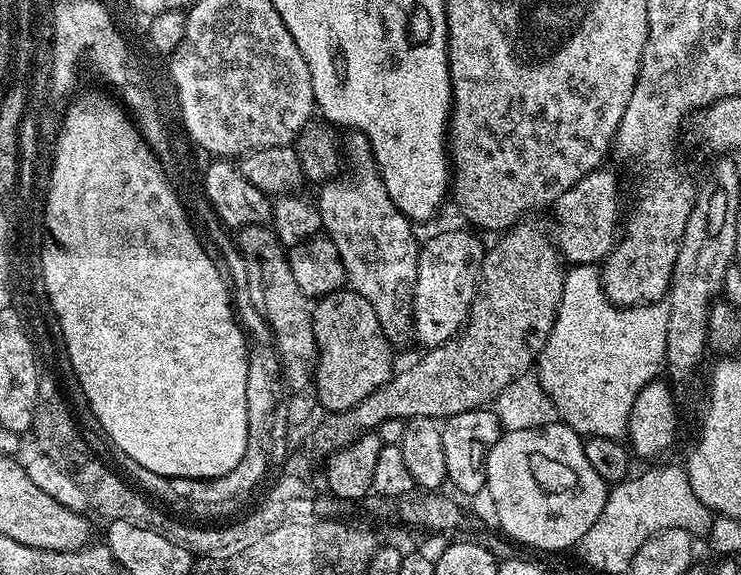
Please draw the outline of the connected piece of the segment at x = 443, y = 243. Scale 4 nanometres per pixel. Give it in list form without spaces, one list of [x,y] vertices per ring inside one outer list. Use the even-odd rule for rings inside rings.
[[[456,228],[453,232],[440,232],[428,241],[423,241],[418,258],[418,274],[416,284],[412,287],[412,327],[415,339],[421,340],[424,346],[441,344],[460,331],[468,318],[468,311],[472,305],[472,295],[476,293],[476,272],[484,257],[485,245],[480,245],[476,236]]]

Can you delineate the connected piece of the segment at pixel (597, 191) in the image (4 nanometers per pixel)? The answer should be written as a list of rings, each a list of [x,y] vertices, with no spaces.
[[[599,168],[584,176],[552,206],[552,211],[562,219],[562,234],[556,238],[557,249],[569,265],[601,263],[615,248],[621,219],[618,180],[606,169]]]

